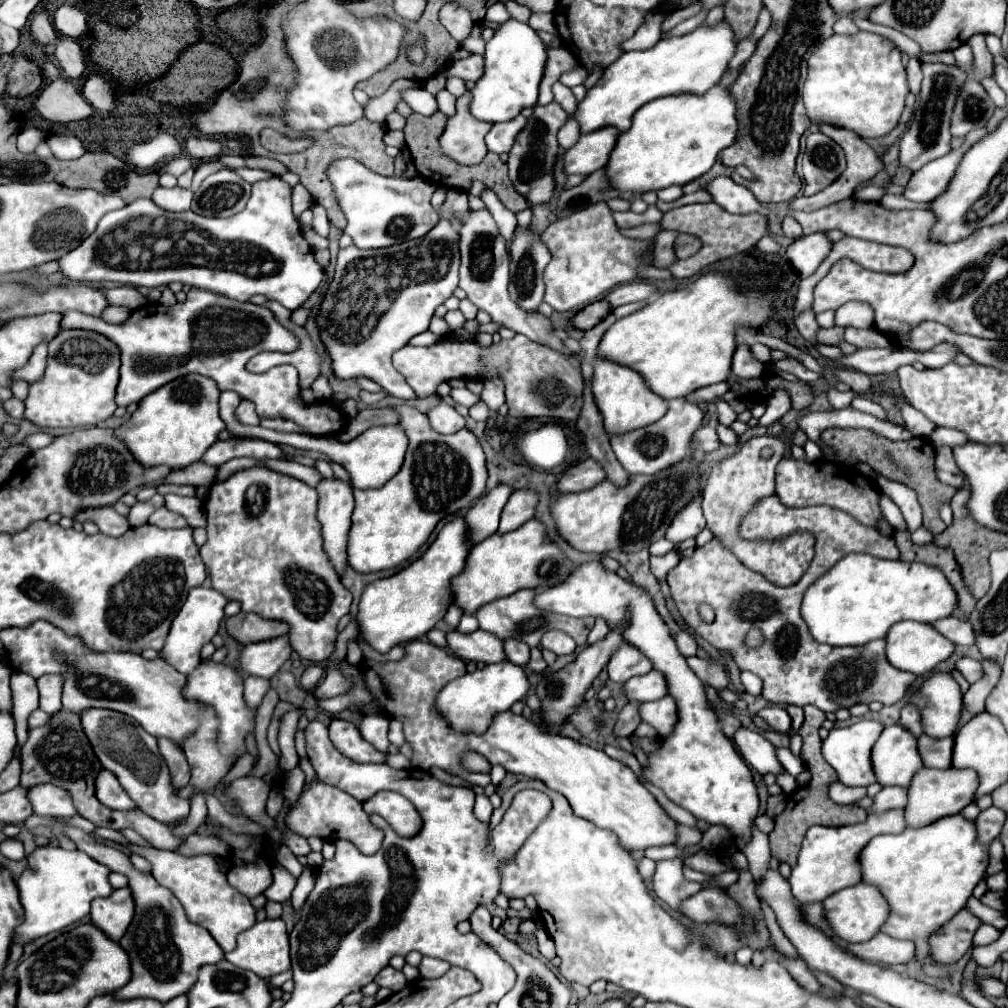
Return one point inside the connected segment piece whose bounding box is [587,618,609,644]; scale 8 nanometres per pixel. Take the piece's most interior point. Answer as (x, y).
(601, 629)

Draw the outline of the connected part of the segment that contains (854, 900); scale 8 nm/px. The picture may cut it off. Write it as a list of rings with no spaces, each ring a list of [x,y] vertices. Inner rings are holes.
[[[863,882],[843,888],[843,890],[835,892],[833,896],[829,896],[823,902],[823,910],[825,910],[827,928],[833,932],[833,936],[837,936],[839,940],[843,940],[847,944],[859,944],[859,942],[871,940],[889,916],[889,906],[885,904],[885,898],[877,892],[877,888],[863,884]]]

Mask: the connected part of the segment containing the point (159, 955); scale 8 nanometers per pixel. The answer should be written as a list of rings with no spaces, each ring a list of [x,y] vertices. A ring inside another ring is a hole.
[[[65,828],[65,836],[69,836],[77,844],[77,848],[87,852],[93,860],[105,864],[111,872],[119,872],[129,878],[129,890],[135,902],[135,916],[119,944],[121,948],[125,948],[131,960],[131,980],[123,988],[115,990],[113,998],[153,998],[159,1002],[167,1002],[177,994],[185,994],[195,984],[197,970],[203,964],[215,964],[223,960],[223,950],[217,946],[213,936],[203,926],[193,924],[187,918],[175,894],[159,886],[151,872],[137,870],[125,852],[97,844],[79,828]]]

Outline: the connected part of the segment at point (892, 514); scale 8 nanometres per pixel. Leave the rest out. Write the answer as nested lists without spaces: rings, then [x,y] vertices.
[[[883,494],[881,500],[879,500],[879,504],[881,504],[881,510],[883,510],[885,520],[893,526],[895,532],[903,532],[903,530],[907,530],[907,524],[905,524],[905,520],[903,520],[903,514],[901,514],[899,506],[897,506],[889,496]]]

